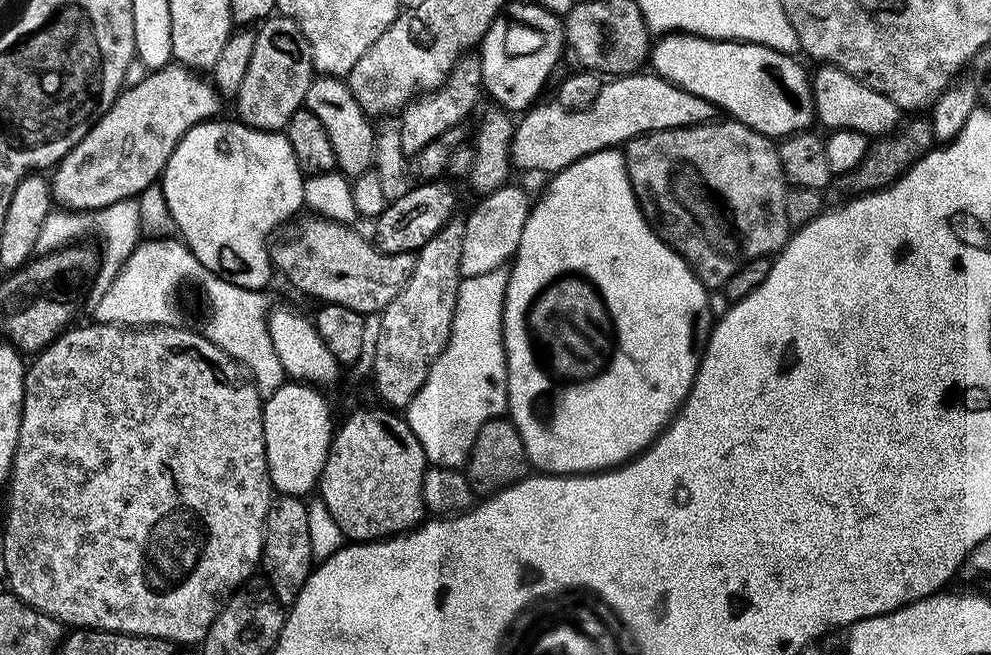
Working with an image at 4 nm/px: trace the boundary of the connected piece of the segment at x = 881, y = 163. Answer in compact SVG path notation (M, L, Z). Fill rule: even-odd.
M924 114L913 116L916 116L913 120L905 119L899 127L889 132L888 135L873 139L869 143L862 162L858 162L858 166L854 166L854 170L849 172L841 172L835 177L835 187L848 188L847 195L852 198L866 196L869 192L875 192L877 188L889 188L921 156L931 152L937 143L931 119Z

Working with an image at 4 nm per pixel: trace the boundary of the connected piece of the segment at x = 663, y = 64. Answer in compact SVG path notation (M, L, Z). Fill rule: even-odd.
M664 34L657 40L660 41L657 44L655 41L650 48L651 71L690 94L698 94L698 98L706 98L723 111L725 108L731 119L769 138L792 136L813 127L812 82L795 55L761 44L746 44L743 40L707 40L705 36L687 34Z

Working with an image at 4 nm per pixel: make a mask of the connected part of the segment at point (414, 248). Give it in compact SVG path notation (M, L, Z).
M447 179L426 180L417 185L417 188L416 185L409 187L408 192L402 194L402 198L388 202L380 216L374 220L374 226L376 226L374 243L381 252L417 253L422 246L426 246L426 242L430 242L430 238L434 238L438 230L442 230L444 224L453 219L452 211L456 208L456 192Z

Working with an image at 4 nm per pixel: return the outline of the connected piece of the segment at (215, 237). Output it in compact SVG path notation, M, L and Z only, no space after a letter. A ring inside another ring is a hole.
M217 118L203 124L196 124L180 139L178 146L174 150L174 154L168 159L168 165L164 168L162 187L165 202L173 216L175 231L178 233L179 239L187 244L189 250L194 254L194 258L198 258L201 266L206 270L215 272L217 276L222 277L222 279L234 286L242 286L243 288L251 288L253 290L264 290L267 289L268 279L274 276L272 260L268 257L268 241L272 233L280 225L292 219L293 216L297 215L305 207L304 181L306 177L300 171L298 162L294 158L294 150L290 150L290 142L287 135L280 132L260 132L257 128L250 128L243 122L223 124L222 121L223 119Z

